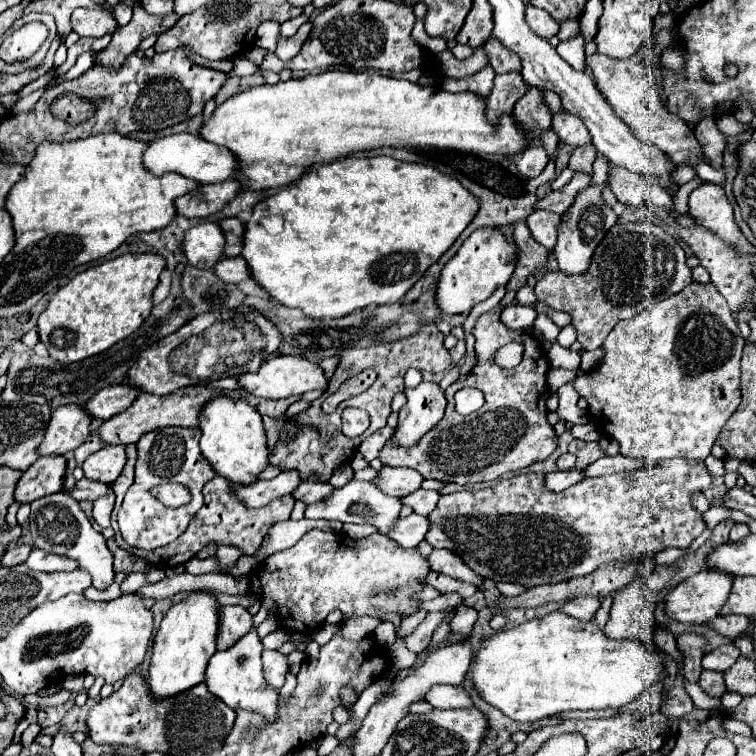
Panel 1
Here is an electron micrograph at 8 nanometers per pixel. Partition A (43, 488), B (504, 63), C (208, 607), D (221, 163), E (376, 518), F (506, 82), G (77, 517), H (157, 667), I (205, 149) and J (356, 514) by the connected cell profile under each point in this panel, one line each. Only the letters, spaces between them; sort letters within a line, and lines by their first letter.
A
B
C H
D I
E J
F
G

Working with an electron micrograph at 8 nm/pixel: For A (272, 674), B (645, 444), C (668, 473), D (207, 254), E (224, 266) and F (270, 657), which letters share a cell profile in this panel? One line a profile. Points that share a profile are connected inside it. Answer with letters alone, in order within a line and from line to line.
A F
B
C
D
E

